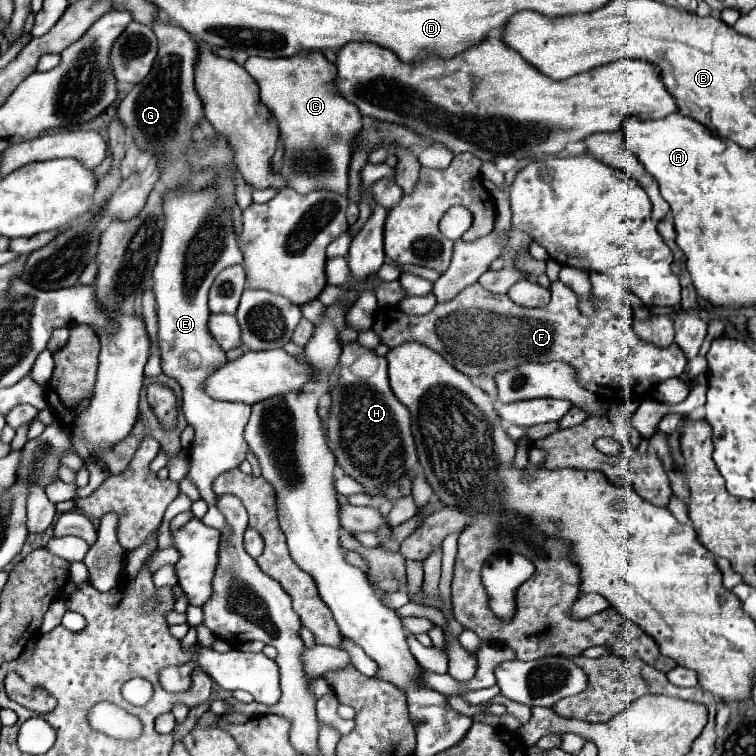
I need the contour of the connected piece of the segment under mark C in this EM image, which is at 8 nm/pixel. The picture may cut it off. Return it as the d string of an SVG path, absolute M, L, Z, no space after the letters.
M311 49L279 59L249 57L243 67L259 85L261 103L267 105L279 121L281 143L285 147L281 173L289 181L289 187L301 193L329 187L333 191L345 191L347 195L351 143L361 129L361 113L333 89L335 65L329 63L321 51Z

